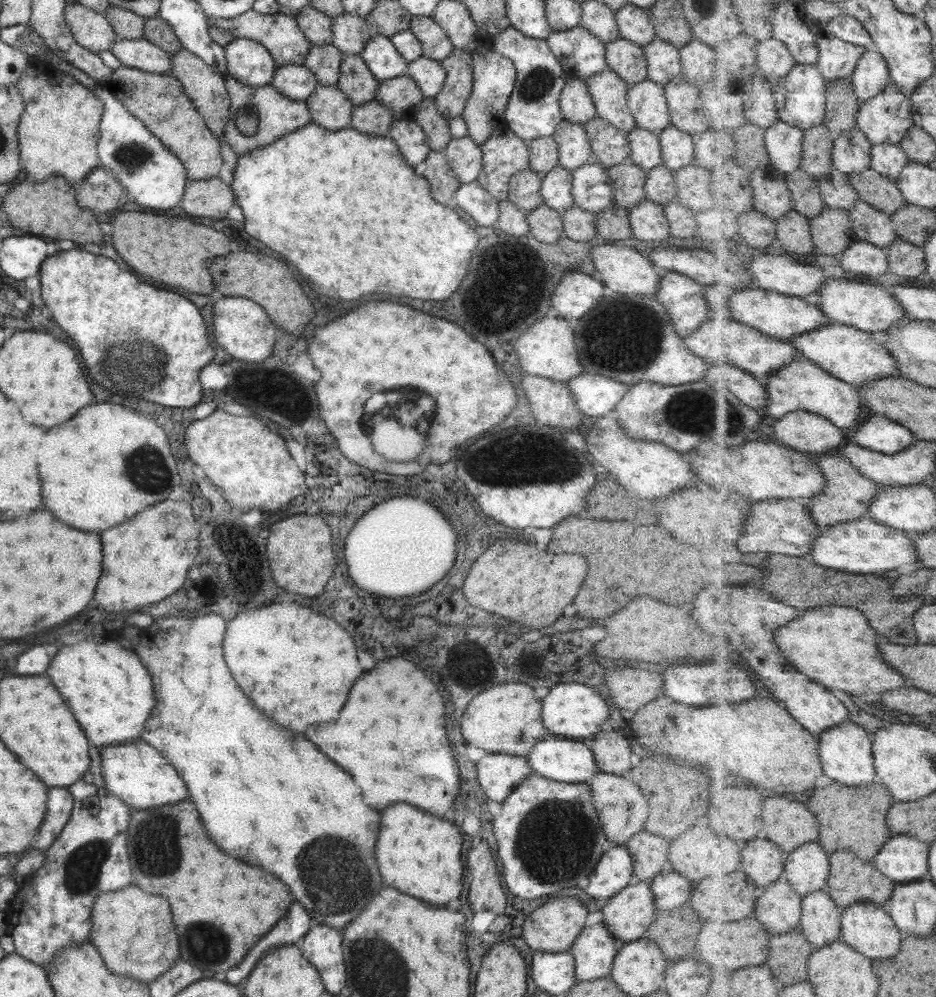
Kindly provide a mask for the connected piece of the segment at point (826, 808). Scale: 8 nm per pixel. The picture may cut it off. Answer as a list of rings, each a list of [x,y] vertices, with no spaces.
[[[834,781],[831,786],[821,788],[811,796],[809,808],[817,814],[817,818],[821,822],[821,828],[823,828],[821,844],[823,844],[823,848],[827,848],[827,852],[851,850],[868,862],[872,861],[869,858],[877,856],[881,846],[893,836],[886,823],[886,816],[889,814],[895,798],[884,784],[879,786],[877,781],[873,784],[851,788],[851,786]]]

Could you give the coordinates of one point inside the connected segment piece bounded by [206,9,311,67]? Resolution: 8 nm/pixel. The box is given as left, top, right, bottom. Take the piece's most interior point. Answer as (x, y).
(278, 33)

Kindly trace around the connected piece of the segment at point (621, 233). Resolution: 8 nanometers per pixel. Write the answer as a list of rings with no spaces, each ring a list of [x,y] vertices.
[[[612,203],[601,212],[595,212],[597,236],[601,239],[609,240],[609,243],[619,243],[626,238],[632,237],[628,211],[628,209]]]

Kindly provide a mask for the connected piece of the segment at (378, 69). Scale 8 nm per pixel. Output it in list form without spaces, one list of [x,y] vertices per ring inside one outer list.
[[[371,36],[359,55],[378,82],[408,76],[407,63],[386,36]]]

